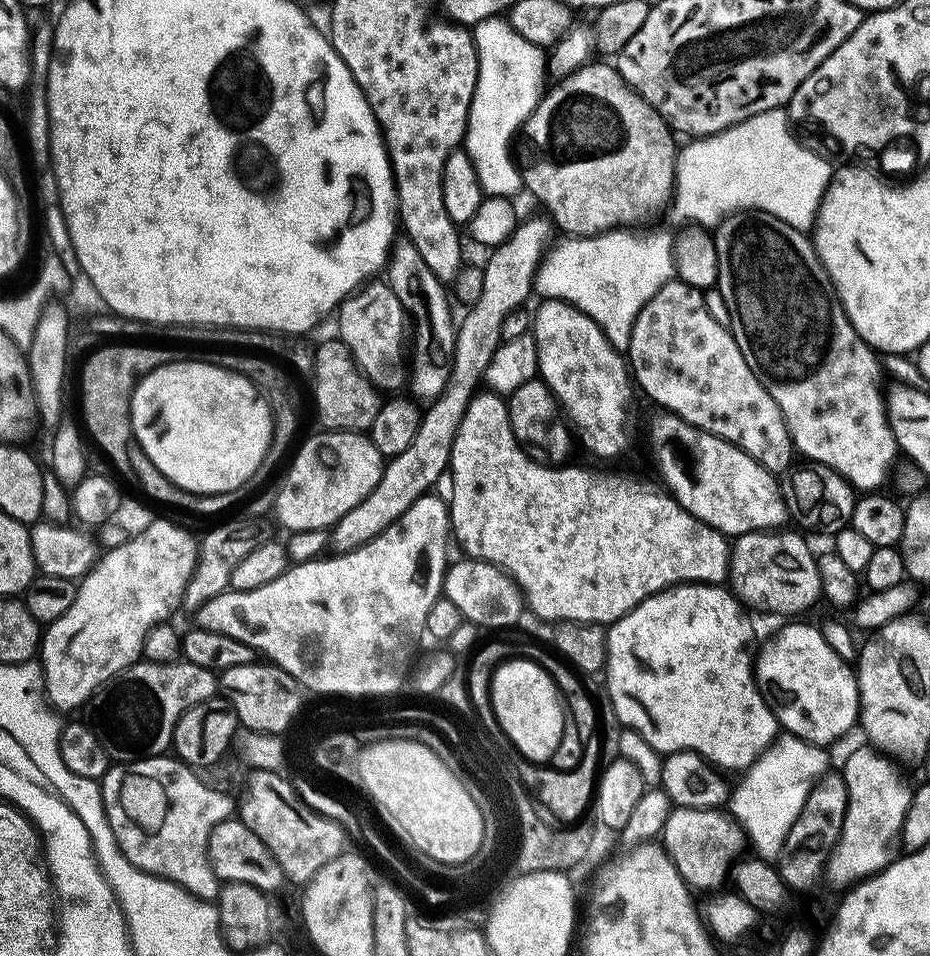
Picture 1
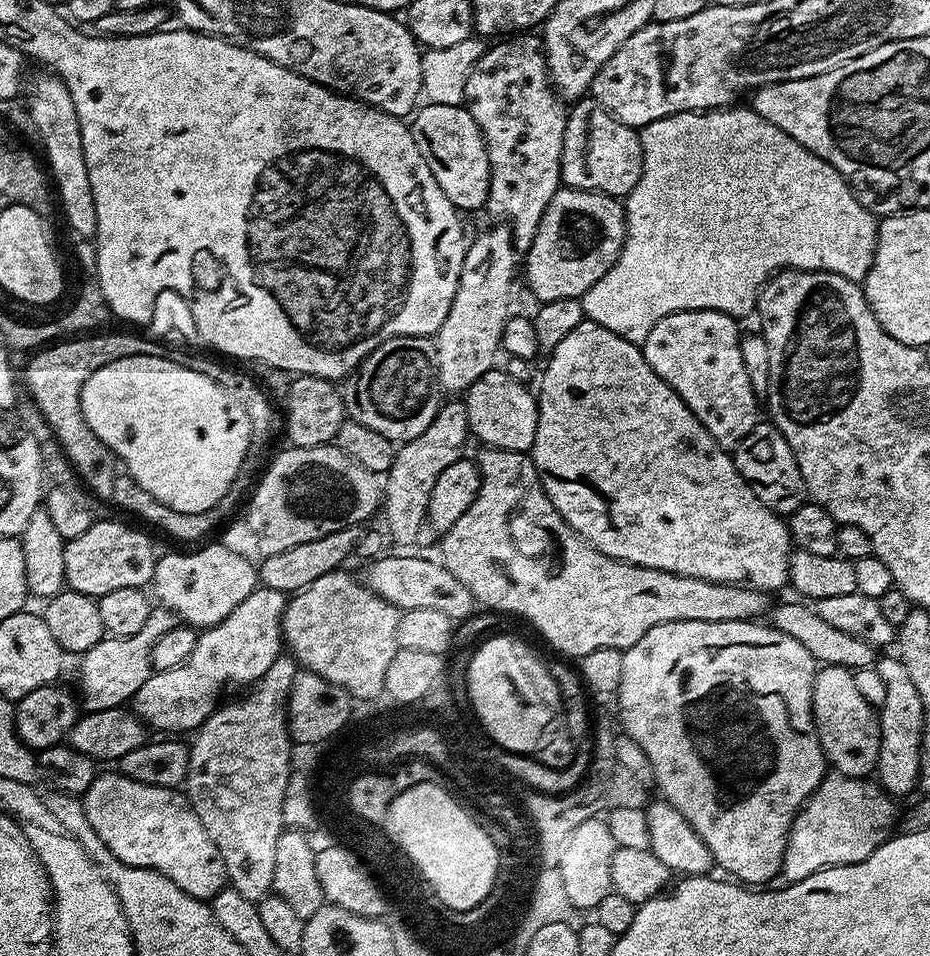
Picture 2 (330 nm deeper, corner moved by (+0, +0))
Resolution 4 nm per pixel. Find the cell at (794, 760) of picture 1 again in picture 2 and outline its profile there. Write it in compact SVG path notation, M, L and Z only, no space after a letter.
M839 774L825 775L816 787L816 793L804 802L804 807L796 814L792 821L792 830L788 833L788 845L784 851L784 867L782 876L785 881L795 882L810 878L810 874L820 872L823 868L837 868L843 864L857 864L870 854L879 844L889 839L892 827L897 827L898 812L896 816L897 801L889 796L883 788L864 778L855 776L841 776Z

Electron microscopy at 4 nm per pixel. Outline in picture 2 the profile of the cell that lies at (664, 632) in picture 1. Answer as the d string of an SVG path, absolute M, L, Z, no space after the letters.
M679 620L678 622L666 622L654 626L650 630L646 630L646 634L642 634L642 638L638 638L638 642L634 642L634 646L623 649L624 657L622 658L622 682L620 688L614 693L614 700L620 703L620 716L618 712L618 720L626 731L627 739L638 742L638 746L644 748L646 758L652 764L652 775L654 777L655 787L660 787L660 792L667 803L672 804L679 812L688 820L688 824L692 829L701 836L706 842L706 846L712 852L712 859L717 865L720 864L729 872L729 877L735 878L737 881L743 882L748 886L764 886L767 880L772 880L775 876L781 875L784 867L784 851L788 845L788 833L792 830L792 821L795 820L797 812L804 807L805 800L816 793L816 787L820 785L820 781L826 775L826 757L824 748L820 744L820 735L816 732L816 721L812 715L812 684L816 680L818 671L818 662L810 654L810 650L806 650L806 646L802 646L802 642L798 642L794 638L790 638L790 634L782 634L776 628L769 626L764 622L753 622L751 620L731 620L730 622L694 622L693 620Z

